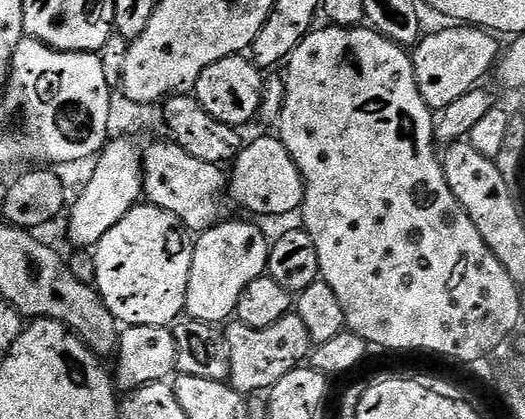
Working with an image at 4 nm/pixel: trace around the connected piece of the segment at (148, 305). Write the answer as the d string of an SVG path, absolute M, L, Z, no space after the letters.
M149 204L133 206L93 247L96 276L92 285L123 327L170 326L183 317L186 308L193 251L191 231L172 212Z

